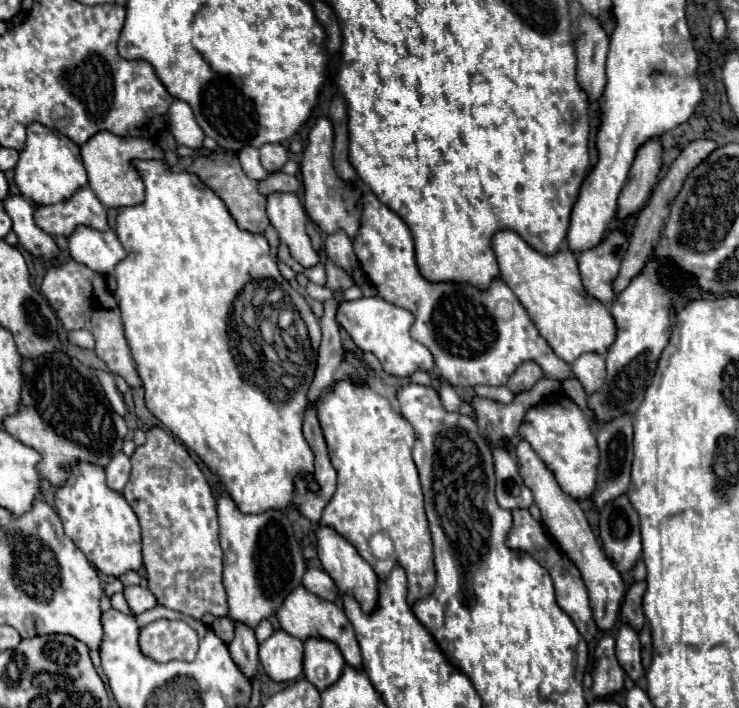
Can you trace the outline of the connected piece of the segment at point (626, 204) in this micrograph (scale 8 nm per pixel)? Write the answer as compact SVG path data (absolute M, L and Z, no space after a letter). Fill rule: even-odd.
M652 139L646 145L642 145L636 153L636 159L630 167L628 181L618 197L618 219L626 219L630 215L636 215L646 199L652 193L652 187L656 185L656 177L660 171L660 155L662 155L662 145Z

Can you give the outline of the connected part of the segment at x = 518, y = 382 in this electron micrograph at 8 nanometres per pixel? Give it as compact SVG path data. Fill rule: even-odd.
M528 361L528 363L522 363L522 365L514 371L514 375L508 379L506 385L508 385L508 389L516 395L516 393L522 393L522 391L530 389L542 375L544 375L544 373L542 373L540 365L534 363L534 361Z

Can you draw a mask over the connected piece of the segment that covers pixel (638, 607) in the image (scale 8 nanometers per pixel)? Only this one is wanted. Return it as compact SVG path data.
M640 581L640 583L634 583L628 593L626 593L626 599L624 599L624 605L622 605L622 611L620 611L620 619L628 625L632 625L636 631L640 631L644 627L644 613L642 613L642 597L644 597L644 591L646 591L646 583Z

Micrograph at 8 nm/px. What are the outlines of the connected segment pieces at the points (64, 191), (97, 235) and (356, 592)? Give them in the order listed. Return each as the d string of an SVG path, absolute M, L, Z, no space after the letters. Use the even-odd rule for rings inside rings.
M30 123L28 131L26 131L24 149L20 151L20 159L14 167L14 183L24 197L30 197L34 203L40 203L40 205L52 205L62 199L68 199L70 195L74 195L80 187L84 187L88 183L88 175L86 175L86 169L84 169L84 163L80 157L80 147L76 143L72 143L68 137L60 135L58 131L44 127L42 123Z
M78 225L68 235L68 249L72 259L76 259L78 263L84 263L92 271L100 271L106 275L126 255L124 247L120 245L112 229L98 231L86 225Z
M320 525L316 529L316 551L322 561L324 571L336 581L338 589L342 593L352 595L366 613L372 613L376 609L376 599L378 599L378 577L374 573L374 569L360 557L356 547L352 543L348 543L342 535L338 535L332 527Z

